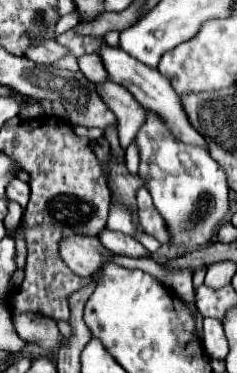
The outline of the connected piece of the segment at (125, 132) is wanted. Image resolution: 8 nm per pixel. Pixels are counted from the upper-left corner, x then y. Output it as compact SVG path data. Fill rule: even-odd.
M111 80L99 82L97 94L109 106L109 110L117 116L119 142L121 142L121 148L127 148L135 138L135 130L139 130L139 126L143 124L143 118L147 116L145 108L139 102L135 102L135 98L123 86Z

